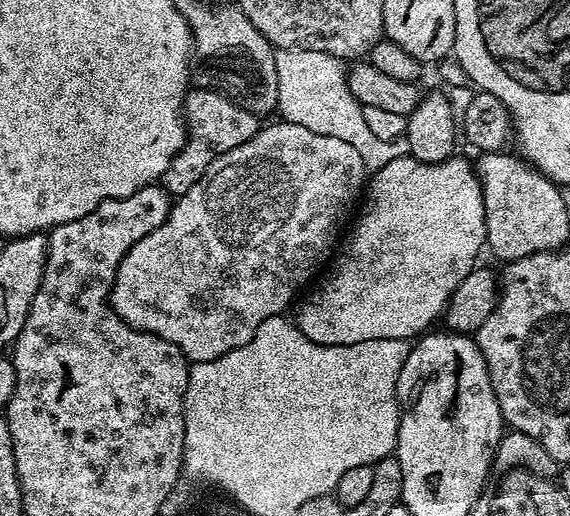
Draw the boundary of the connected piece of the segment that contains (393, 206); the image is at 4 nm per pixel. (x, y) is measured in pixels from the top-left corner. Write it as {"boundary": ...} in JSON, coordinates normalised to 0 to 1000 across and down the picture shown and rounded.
{"boundary":[[[798,302],[795,306],[788,306],[786,310],[779,310],[777,314],[767,314],[765,318],[749,318],[747,314],[739,314],[737,310],[730,310],[723,304],[711,304],[711,306],[696,306],[695,310],[681,310],[681,318],[674,318],[674,326],[667,326],[665,329],[654,331],[653,343],[647,347],[646,359],[640,362],[639,368],[639,391],[642,384],[642,401],[637,403],[635,409],[630,405],[626,409],[625,421],[619,424],[618,436],[612,440],[614,446],[614,463],[609,465],[607,471],[602,467],[598,471],[596,483],[591,486],[589,498],[584,502],[586,517],[581,519],[579,531],[567,529],[563,533],[565,548],[560,550],[558,556],[553,558],[551,564],[546,566],[544,572],[539,574],[537,579],[532,576],[528,583],[521,587],[523,593],[523,616],[519,614],[519,630],[523,636],[523,641],[526,641],[533,651],[540,651],[540,659],[547,659],[554,667],[561,667],[563,671],[616,671],[618,667],[632,667],[639,659],[667,659],[668,655],[711,655],[714,659],[726,659],[735,653],[742,643],[753,641],[756,634],[763,630],[760,628],[761,622],[774,618],[777,614],[779,603],[782,599],[782,587],[789,583],[789,576],[796,572],[796,562],[802,558],[804,552],[807,552],[809,547],[812,547],[814,541],[818,541],[819,535],[825,533],[825,525],[833,521],[835,506],[832,508],[832,498],[837,496],[839,490],[844,488],[844,484],[849,484],[849,479],[853,477],[853,413],[849,411],[849,388],[846,386],[846,362],[839,359],[839,339],[833,335],[833,331],[828,328],[826,316],[825,322],[821,316],[816,314],[814,308],[809,306],[809,302]]]}

